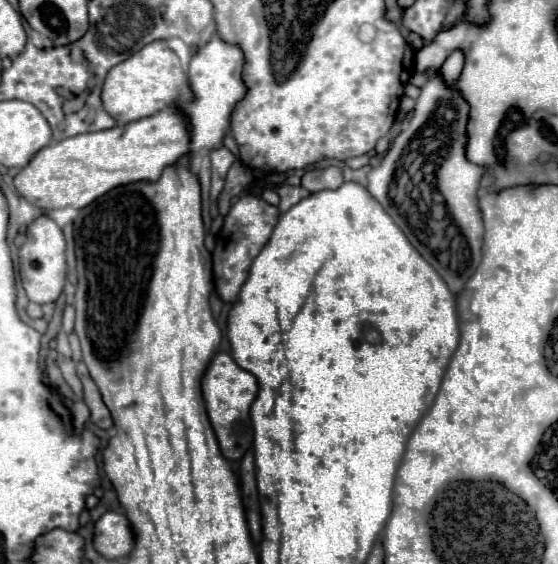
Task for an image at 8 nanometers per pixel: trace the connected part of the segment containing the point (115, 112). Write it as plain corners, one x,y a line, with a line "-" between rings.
165,40
151,42
143,50
135,52
125,62
109,70
103,84
103,106
121,124
151,116
173,102
191,100
191,90
187,78
181,70
177,54
165,44

